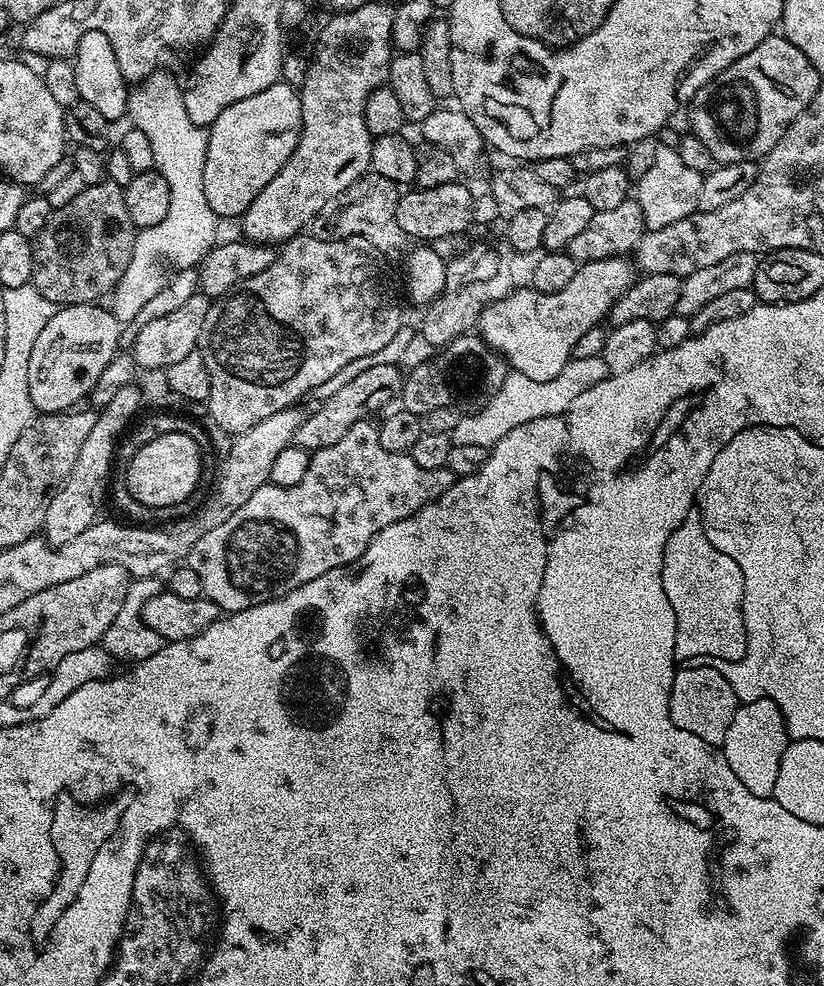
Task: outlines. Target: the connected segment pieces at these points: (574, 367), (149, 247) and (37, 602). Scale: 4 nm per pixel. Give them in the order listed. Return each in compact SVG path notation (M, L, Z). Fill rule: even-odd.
M603 355L584 356L569 360L554 378L546 382L534 382L534 378L526 378L526 374L515 370L509 371L509 376L500 384L500 389L488 400L485 408L477 410L473 416L460 416L450 428L450 439L453 445L465 444L468 448L481 448L487 450L501 440L514 428L534 418L547 416L560 416L567 412L569 406L582 394L582 390L590 390L598 382L606 379L610 373Z
M204 135L200 138L200 148L156 148L156 155L153 156L152 167L159 172L160 177L166 180L169 190L169 205L166 206L166 216L160 222L149 228L141 228L135 233L136 241L132 240L130 247L132 257L121 280L110 295L110 310L114 318L121 322L132 320L143 313L146 302L162 290L162 286L172 277L175 272L182 268L191 268L199 265L200 261L211 248L218 243L216 237L216 223L218 217L214 209L209 206L208 199L204 193L204 163L208 157L208 138Z
M103 564L94 570L86 570L79 578L70 578L70 582L58 582L58 586L50 586L26 598L26 602L20 604L20 612L40 616L40 640L48 640L48 648L52 648L52 640L56 640L57 664L66 658L66 654L95 648L103 641L106 630L110 630L114 618L118 618L129 580L122 566Z

